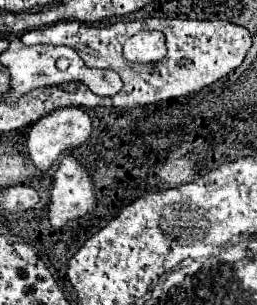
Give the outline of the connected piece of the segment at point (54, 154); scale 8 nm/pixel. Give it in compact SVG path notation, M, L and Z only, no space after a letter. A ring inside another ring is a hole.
M64 107L62 111L52 111L46 117L42 117L28 133L28 151L34 165L40 171L40 175L44 177L46 171L54 165L54 161L60 155L72 153L78 147L82 147L82 143L90 137L92 133L92 125L90 125L90 117L80 111L80 107Z

